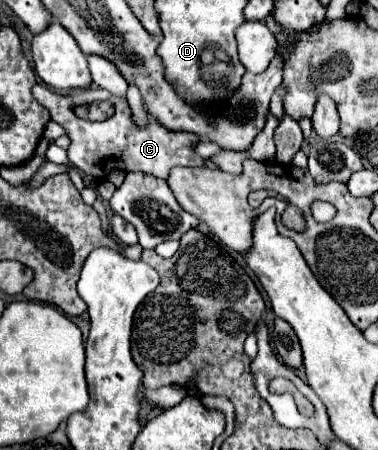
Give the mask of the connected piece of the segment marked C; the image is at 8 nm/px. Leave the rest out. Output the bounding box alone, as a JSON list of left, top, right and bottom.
[33,84,207,182]

